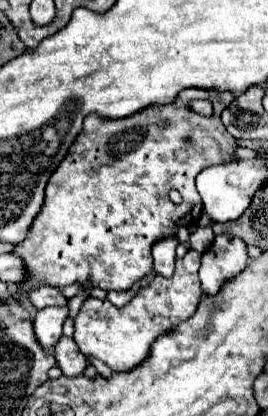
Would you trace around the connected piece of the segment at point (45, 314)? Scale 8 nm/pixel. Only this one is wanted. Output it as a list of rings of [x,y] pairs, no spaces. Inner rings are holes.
[[[51,306],[39,310],[33,325],[35,325],[35,335],[39,339],[39,343],[51,351],[55,347],[55,343],[61,339],[61,329],[63,329],[63,321],[69,317],[69,307]]]

